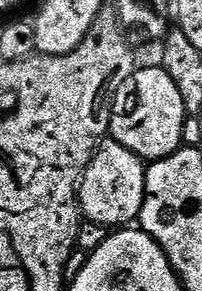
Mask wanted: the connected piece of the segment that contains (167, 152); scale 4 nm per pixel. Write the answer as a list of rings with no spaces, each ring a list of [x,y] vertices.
[[[160,64],[143,66],[134,74],[136,107],[129,114],[120,114],[117,118],[115,115],[111,119],[110,138],[142,159],[169,158],[175,150],[181,149],[184,140],[186,113],[181,93]]]

